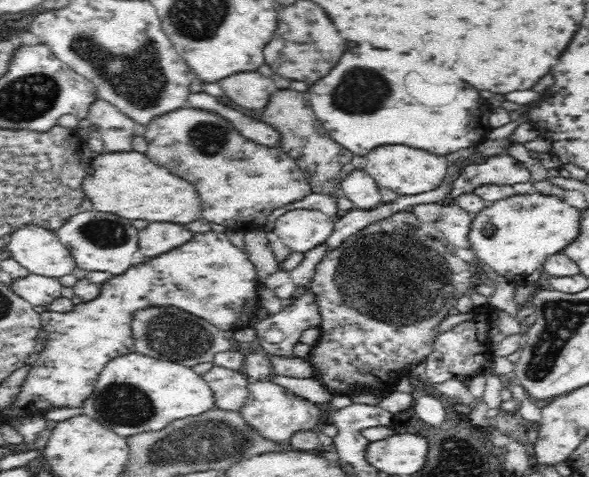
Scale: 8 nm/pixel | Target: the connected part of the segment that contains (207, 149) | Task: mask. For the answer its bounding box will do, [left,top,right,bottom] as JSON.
[144,107,311,233]

